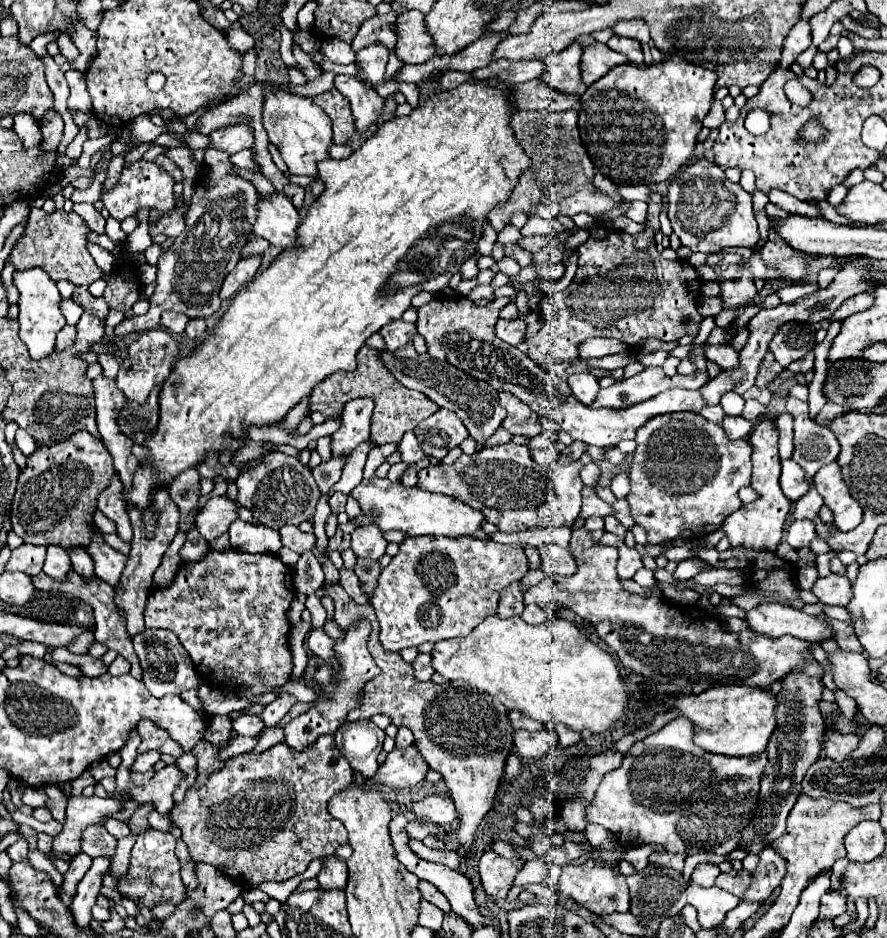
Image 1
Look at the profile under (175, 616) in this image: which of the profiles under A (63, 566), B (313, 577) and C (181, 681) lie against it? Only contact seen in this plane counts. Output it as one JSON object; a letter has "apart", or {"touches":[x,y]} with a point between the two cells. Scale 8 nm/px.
{"A":"apart","B":{"touches":[292,581]},"C":{"touches":[180,643]}}

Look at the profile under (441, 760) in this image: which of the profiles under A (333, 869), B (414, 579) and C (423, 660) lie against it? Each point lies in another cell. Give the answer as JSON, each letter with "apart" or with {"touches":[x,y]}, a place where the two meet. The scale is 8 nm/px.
{"A":"apart","B":{"touches":[379,630]},"C":{"touches":[416,677]}}

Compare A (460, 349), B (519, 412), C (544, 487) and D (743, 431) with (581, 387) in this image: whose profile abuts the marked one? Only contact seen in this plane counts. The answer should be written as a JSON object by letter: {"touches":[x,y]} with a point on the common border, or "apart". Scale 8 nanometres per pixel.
{"A":{"touches":[573,395]},"B":"apart","C":"apart","D":"apart"}

